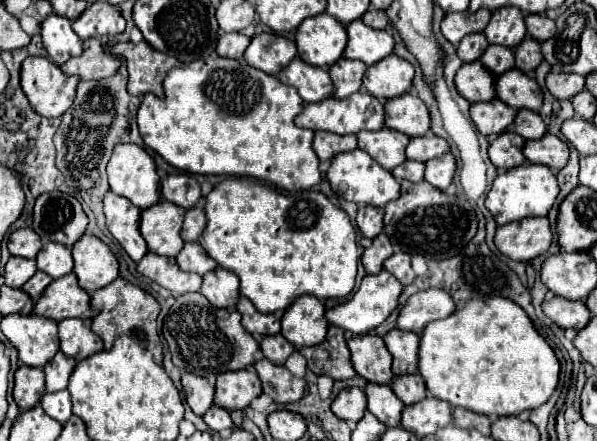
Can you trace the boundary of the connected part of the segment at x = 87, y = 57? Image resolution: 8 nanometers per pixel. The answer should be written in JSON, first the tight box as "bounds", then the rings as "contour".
{"bounds":[60,38,120,80],"contour":[[[90,38],[82,42],[84,52],[76,58],[70,58],[60,66],[66,76],[78,76],[82,80],[102,80],[116,74],[120,66],[120,58],[112,54],[104,54],[98,38]]]}

